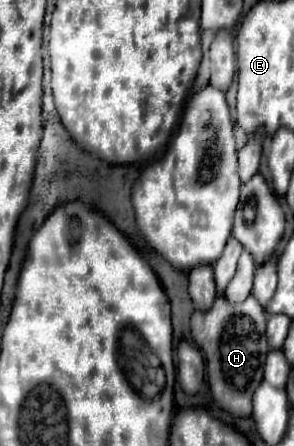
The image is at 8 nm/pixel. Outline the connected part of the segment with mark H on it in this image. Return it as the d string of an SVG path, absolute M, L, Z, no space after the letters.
M217 296L209 314L195 310L191 316L191 338L203 352L211 396L219 408L231 416L251 416L251 398L263 382L263 364L269 352L265 342L265 320L267 316L253 296L237 306L229 304L223 296Z

